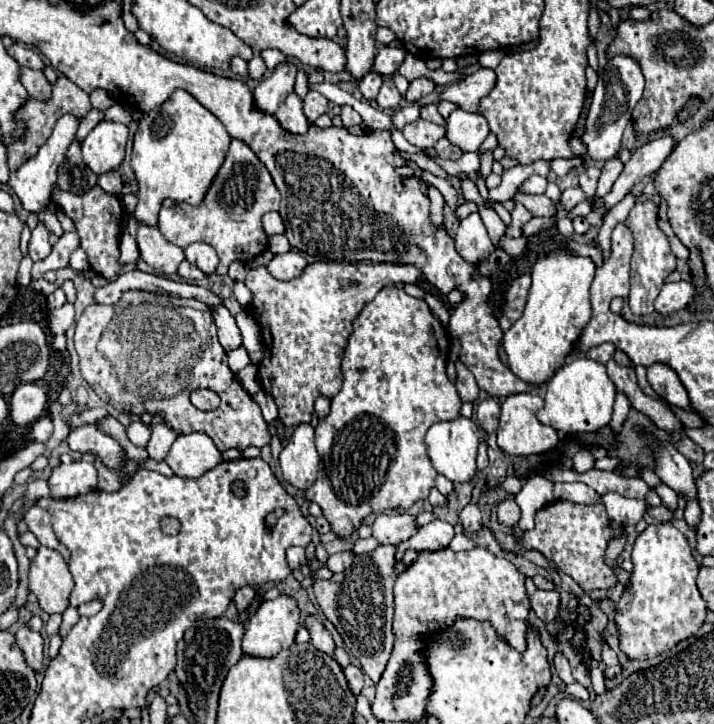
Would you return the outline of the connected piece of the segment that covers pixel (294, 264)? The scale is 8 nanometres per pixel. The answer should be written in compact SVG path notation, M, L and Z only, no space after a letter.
M288 251L284 255L276 255L270 261L268 271L280 281L290 281L290 279L298 277L306 269L306 265L308 265L308 261L304 255L300 255L298 251Z

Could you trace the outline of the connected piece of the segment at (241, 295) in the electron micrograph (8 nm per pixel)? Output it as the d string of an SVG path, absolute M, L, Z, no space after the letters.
M236 283L234 285L234 297L236 297L236 301L240 303L240 307L244 311L252 309L252 293L250 293L250 289L244 283Z

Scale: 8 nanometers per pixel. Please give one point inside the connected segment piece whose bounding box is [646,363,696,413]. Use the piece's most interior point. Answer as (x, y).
(662, 379)

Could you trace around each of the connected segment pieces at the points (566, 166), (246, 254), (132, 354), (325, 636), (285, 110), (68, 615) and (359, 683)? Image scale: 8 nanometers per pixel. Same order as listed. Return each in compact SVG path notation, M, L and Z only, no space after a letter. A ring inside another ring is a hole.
M572 157L572 159L554 159L550 165L552 165L552 171L554 171L558 177L564 177L570 169L584 165L584 161L586 161L586 159L580 159L580 157Z
M232 139L230 149L226 153L226 161L222 163L212 185L208 187L202 203L196 207L188 203L174 203L170 209L162 207L158 217L158 229L170 243L182 249L194 241L204 241L212 245L220 257L216 273L228 275L228 267L234 261L250 263L256 255L260 255L266 249L268 237L260 221L264 213L278 211L278 207L280 207L280 193L266 165L244 141Z
M126 291L114 305L89 305L76 327L74 347L80 357L80 373L94 389L94 393L124 413L162 413L166 423L178 433L206 433L218 451L238 449L244 451L250 445L264 447L270 443L268 423L264 421L258 403L244 391L238 377L228 369L228 355L222 349L212 311L196 299L160 297L146 291ZM208 387L218 393L220 407L214 411L200 411L190 403L190 391Z
M308 617L306 623L308 623L308 631L310 631L310 635L312 635L312 645L314 645L316 649L328 653L328 655L334 655L334 639L332 639L332 635L328 633L328 629L322 627L314 617Z
M290 93L286 97L286 101L274 113L274 117L278 119L278 123L286 131L290 131L290 133L306 133L308 131L308 119L304 117L302 105L304 105L302 99L296 93Z
M68 605L68 609L64 611L64 621L62 621L62 625L60 625L60 633L62 633L62 637L64 637L64 635L78 623L78 619L80 619L80 615L78 615L76 607Z
M350 663L350 665L344 669L344 675L346 675L352 691L358 695L358 693L362 691L362 687L364 687L364 673L362 673L362 669L360 669L358 665Z

